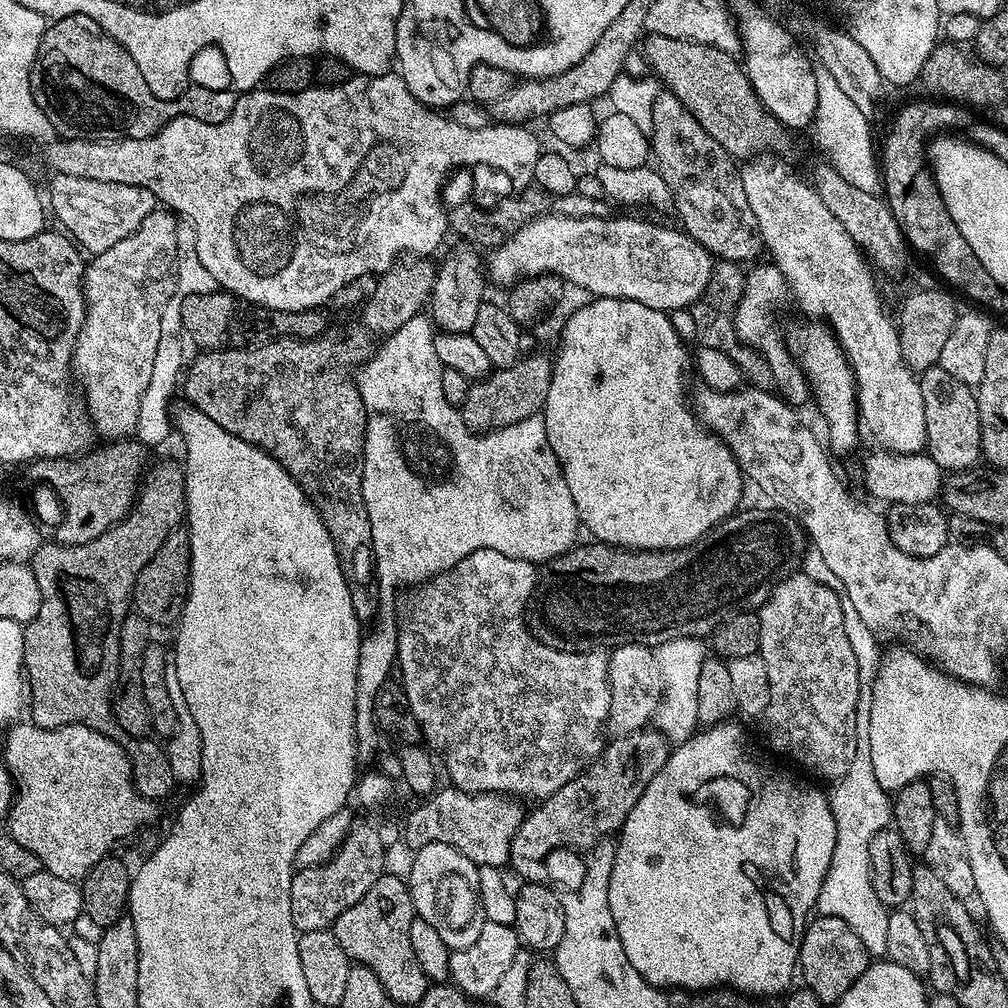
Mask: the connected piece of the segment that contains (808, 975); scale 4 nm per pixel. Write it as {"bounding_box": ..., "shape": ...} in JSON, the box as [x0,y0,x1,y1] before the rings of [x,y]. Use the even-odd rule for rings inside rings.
{"bounding_box":[798,914,870,1006],"shape":[[[820,914],[807,921],[804,935],[800,937],[800,959],[798,976],[803,987],[808,988],[821,1005],[831,1006],[868,969],[870,957],[862,938],[849,926],[847,919],[840,914]]]}

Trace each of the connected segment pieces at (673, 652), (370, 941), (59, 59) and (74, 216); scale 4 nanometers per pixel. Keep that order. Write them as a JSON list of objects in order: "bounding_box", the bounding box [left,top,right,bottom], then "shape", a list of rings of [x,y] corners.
[{"bounding_box":[654,636,706,742],"shape":[[[695,636],[674,638],[665,644],[655,645],[654,651],[660,677],[664,683],[664,694],[660,697],[660,705],[654,717],[655,727],[670,742],[689,740],[698,728],[698,674],[702,671],[702,662],[706,655],[705,641]]]},{"bounding_box":[330,874,430,1006],"shape":[[[385,874],[366,890],[366,894],[362,894],[362,898],[358,898],[358,902],[354,902],[354,906],[350,906],[350,910],[342,910],[330,929],[334,938],[338,938],[338,946],[346,950],[349,961],[374,970],[386,994],[401,1006],[418,1002],[430,987],[430,979],[412,945],[412,920],[414,909],[407,883],[401,877],[399,880]]]},{"bounding_box":[30,14,174,140],"shape":[[[82,14],[53,20],[45,27],[36,60],[32,63],[30,86],[34,102],[38,102],[42,114],[50,118],[53,133],[66,140],[150,138],[158,134],[166,122],[174,119],[174,114],[168,112],[168,100],[150,94],[150,86],[146,86],[146,78],[142,78],[142,70],[138,70],[134,58],[126,54],[119,42],[106,35],[94,18],[86,18]]]},{"bounding_box":[46,173,158,254],"shape":[[[55,173],[46,188],[46,200],[50,212],[56,215],[61,229],[85,253],[95,254],[110,250],[114,242],[122,242],[138,226],[142,226],[146,214],[157,211],[158,201],[150,190],[142,186],[126,186],[122,182],[94,182],[90,178],[70,178],[70,174]]]}]

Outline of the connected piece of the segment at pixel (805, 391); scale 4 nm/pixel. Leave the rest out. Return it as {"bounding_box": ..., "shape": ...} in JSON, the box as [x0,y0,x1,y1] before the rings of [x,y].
{"bounding_box":[730,262,810,406],"shape":[[[771,262],[757,263],[757,268],[749,267],[744,277],[744,292],[736,302],[736,309],[730,318],[730,327],[739,343],[753,348],[764,360],[764,367],[772,372],[772,380],[777,384],[779,395],[787,404],[801,406],[809,403],[810,389],[808,376],[800,369],[800,362],[792,355],[791,347],[780,337],[780,328],[776,325],[776,311],[790,296],[788,279]]]}

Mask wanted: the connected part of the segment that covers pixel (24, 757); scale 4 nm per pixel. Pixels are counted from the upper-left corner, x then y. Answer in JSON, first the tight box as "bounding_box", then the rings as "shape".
{"bounding_box":[2,722,157,881],"shape":[[[16,722],[5,732],[2,762],[14,777],[12,837],[18,846],[26,846],[40,860],[41,869],[54,874],[54,878],[83,881],[84,875],[115,849],[115,844],[130,839],[155,818],[157,805],[136,792],[132,762],[123,743],[80,724],[42,729],[31,722]]]}

